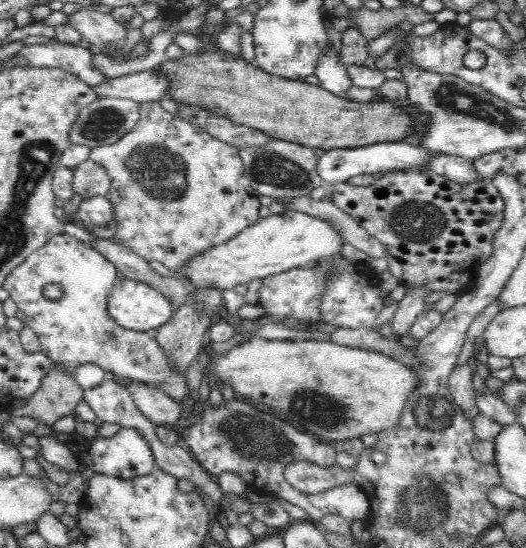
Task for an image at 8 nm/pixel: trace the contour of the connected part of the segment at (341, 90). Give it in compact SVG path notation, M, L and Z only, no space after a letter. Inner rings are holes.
M332 45L321 53L321 59L317 61L317 67L313 74L321 81L319 86L327 91L332 91L339 98L345 98L349 87L352 86L346 65L341 62L339 53L334 51Z

